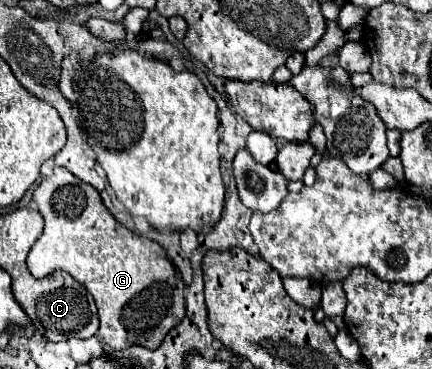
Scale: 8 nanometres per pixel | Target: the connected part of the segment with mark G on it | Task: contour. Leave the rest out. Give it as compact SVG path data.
M56 167L54 173L38 185L34 191L34 205L42 213L46 225L40 239L34 243L34 247L28 253L28 269L36 279L48 277L54 269L68 271L78 283L82 283L94 297L100 317L100 337L102 341L120 351L128 349L130 345L142 345L146 349L158 349L162 345L166 333L182 321L186 315L186 301L184 301L184 283L180 277L180 271L176 265L168 259L162 245L156 241L150 241L148 237L136 235L130 229L126 229L122 223L116 221L116 217L104 207L100 193L74 177L68 169Z

